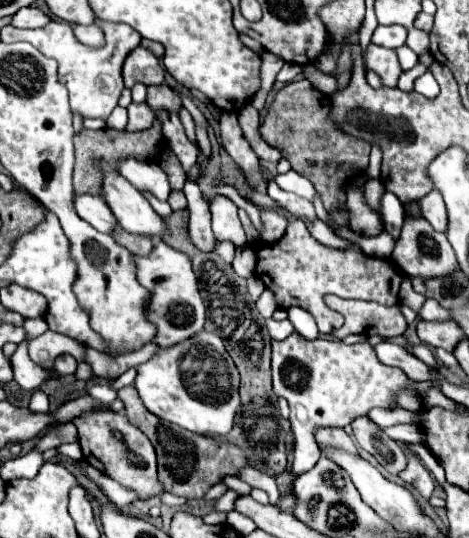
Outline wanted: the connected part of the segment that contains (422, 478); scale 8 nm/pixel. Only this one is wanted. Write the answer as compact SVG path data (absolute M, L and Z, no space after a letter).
M401 444L401 448L403 448L403 452L407 454L407 460L409 460L407 468L399 474L401 480L403 480L407 486L415 488L423 498L429 500L431 494L433 494L433 488L435 488L433 476L423 468L423 464L419 462L419 458L417 458L417 454L415 454L413 450L409 450L405 444Z

